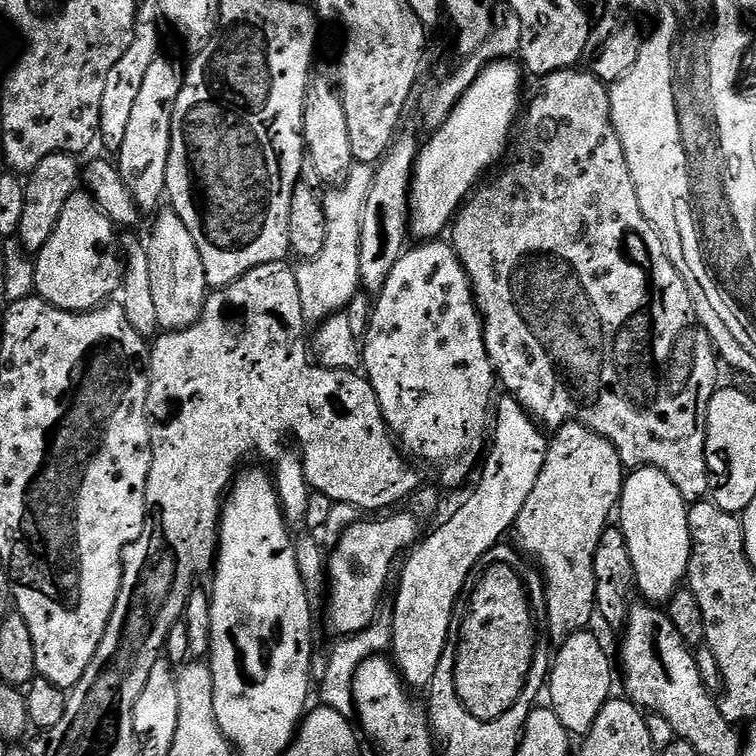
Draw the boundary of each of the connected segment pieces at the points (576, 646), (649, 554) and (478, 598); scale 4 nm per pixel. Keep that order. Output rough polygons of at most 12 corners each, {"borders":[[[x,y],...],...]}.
{"borders":[[[592,630],[555,649],[546,696],[573,737],[613,695],[612,660]],[[657,468],[624,477],[635,587],[667,605],[692,553],[689,501]],[[481,567],[465,604],[454,690],[504,720],[542,641],[523,571]]]}

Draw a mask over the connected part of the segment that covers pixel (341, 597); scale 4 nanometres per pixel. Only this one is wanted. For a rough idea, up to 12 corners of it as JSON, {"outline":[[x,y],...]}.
{"outline":[[360,518],[326,560],[337,637],[366,631],[421,521]]}

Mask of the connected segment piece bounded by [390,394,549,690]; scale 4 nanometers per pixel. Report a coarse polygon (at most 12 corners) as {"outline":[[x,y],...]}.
{"outline":[[494,408],[476,489],[403,561],[390,656],[427,689],[463,584],[513,531],[549,437]]}

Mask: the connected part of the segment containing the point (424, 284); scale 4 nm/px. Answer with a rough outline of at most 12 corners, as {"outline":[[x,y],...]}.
{"outline":[[451,243],[409,247],[362,368],[392,435],[462,483],[498,377]]}

